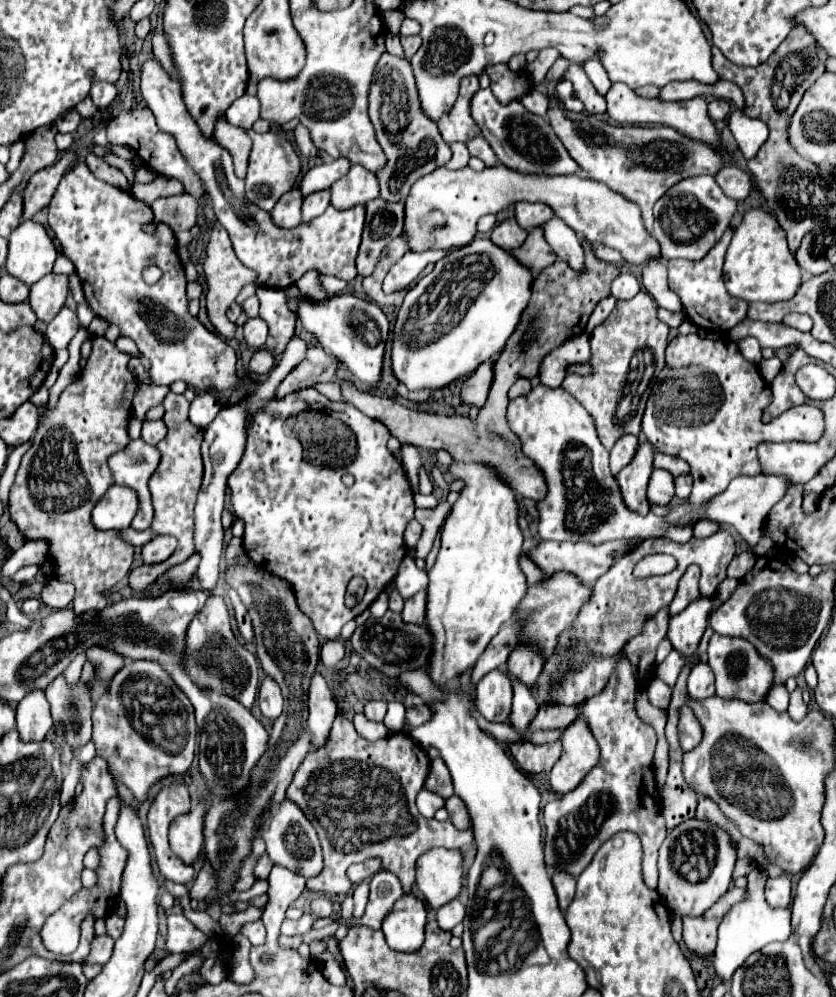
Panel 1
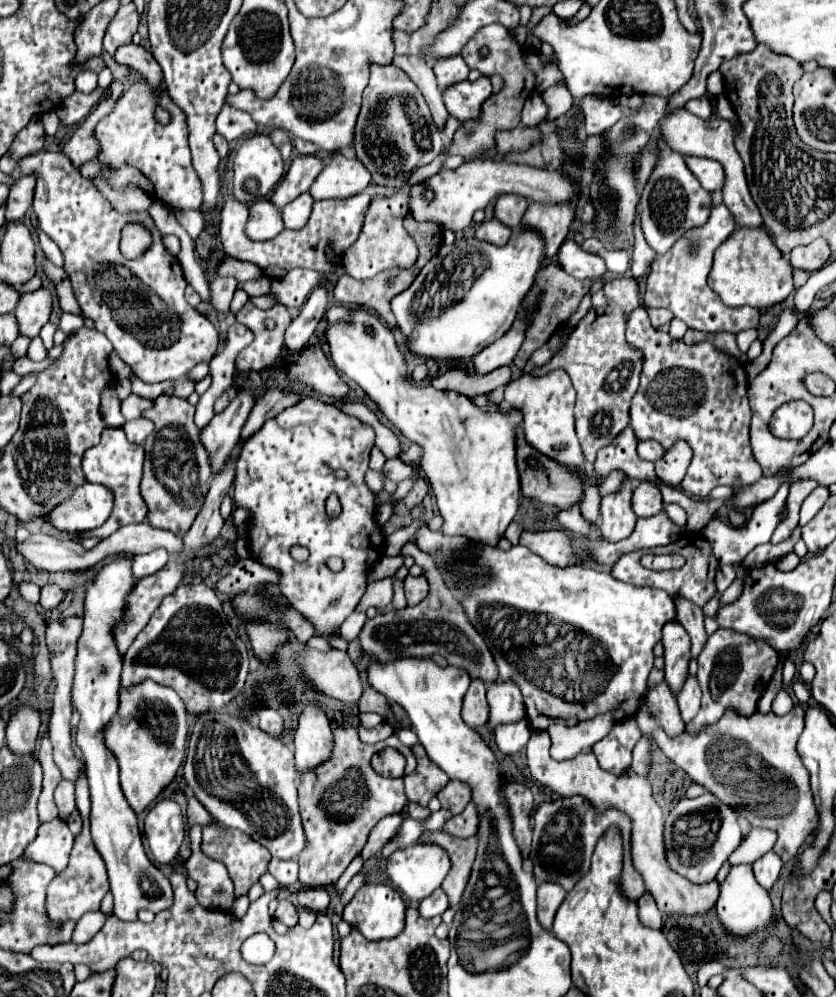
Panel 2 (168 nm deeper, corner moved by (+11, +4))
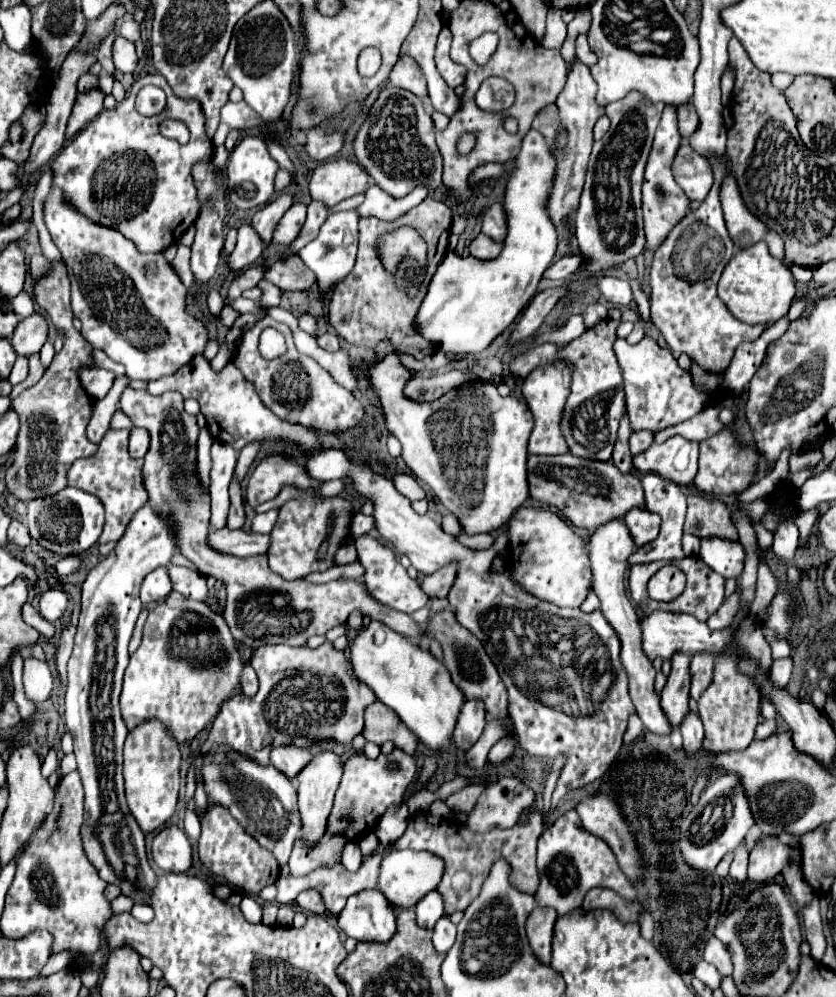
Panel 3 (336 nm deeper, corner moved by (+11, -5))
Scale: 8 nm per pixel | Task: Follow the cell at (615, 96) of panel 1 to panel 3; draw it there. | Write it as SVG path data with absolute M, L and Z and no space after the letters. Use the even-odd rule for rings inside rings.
M729 173L725 175L723 185L721 185L721 205L723 205L729 235L739 249L765 241L775 259L779 259L779 261L785 259L783 239L775 231L769 231L757 217L751 217L751 213L747 213L747 207L743 205L741 197L739 197L739 189L737 189L735 181L731 181Z

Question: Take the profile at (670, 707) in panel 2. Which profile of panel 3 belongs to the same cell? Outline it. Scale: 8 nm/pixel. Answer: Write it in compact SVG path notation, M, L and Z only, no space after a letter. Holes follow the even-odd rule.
M621 519L611 521L611 525L603 525L599 527L593 537L589 539L589 547L591 547L591 569L593 569L593 591L597 593L597 597L601 599L601 613L605 615L605 619L609 621L609 625L615 629L615 633L619 635L621 641L621 663L623 669L627 671L629 677L629 695L633 699L633 705L637 709L637 715L641 717L643 725L657 733L657 735L669 735L671 733L671 725L659 705L659 695L653 691L653 681L655 681L655 669L649 661L649 657L643 651L641 645L641 623L639 617L631 605L631 601L627 599L625 593L625 571L627 571L627 559L633 553L635 545L625 529L627 525Z

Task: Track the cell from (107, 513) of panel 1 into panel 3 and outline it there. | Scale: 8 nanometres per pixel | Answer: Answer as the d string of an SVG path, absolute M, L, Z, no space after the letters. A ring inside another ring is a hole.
M65 487L57 495L33 499L31 505L27 505L27 527L29 527L31 539L35 539L41 547L61 557L79 555L81 551L87 551L91 545L95 545L101 535L103 505L97 497L91 497L81 489Z

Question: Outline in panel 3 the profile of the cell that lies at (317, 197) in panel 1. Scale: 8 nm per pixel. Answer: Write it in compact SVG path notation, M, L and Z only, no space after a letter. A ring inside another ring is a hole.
M293 203L289 207L289 211L281 217L281 221L277 223L275 227L275 233L273 233L273 245L277 247L285 247L289 243L293 243L293 239L299 235L301 227L303 227L303 221L305 221L305 205L301 203Z

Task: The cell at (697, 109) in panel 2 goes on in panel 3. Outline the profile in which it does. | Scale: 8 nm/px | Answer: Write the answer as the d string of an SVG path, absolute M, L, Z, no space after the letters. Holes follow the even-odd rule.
M691 103L677 105L677 127L683 139L687 139L699 125L699 117L695 113L695 107Z

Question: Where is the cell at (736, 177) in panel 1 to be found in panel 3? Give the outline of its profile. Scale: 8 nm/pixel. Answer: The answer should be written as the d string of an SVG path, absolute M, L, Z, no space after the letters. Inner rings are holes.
M681 143L671 169L675 181L693 203L701 203L707 197L713 185L711 167L707 165L707 159L691 149L689 143Z

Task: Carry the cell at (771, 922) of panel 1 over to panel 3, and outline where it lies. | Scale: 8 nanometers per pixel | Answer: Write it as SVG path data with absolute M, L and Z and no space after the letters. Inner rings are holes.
M743 841L743 843L739 843L739 847L735 849L735 859L733 859L731 871L729 871L729 875L731 875L733 879L737 879L739 883L743 883L743 881L747 879L747 857L749 857L749 851L747 851L745 841Z

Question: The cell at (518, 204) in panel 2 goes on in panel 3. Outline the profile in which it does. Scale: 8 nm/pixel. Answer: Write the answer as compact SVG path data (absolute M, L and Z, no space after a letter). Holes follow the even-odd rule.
M495 203L483 215L481 233L487 235L487 237L491 237L493 241L501 243L503 237L505 237L505 229L507 229L507 219L505 219L503 207L501 207L501 203Z

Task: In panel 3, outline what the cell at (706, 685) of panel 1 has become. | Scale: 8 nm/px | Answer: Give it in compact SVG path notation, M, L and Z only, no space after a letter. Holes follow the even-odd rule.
M691 711L685 719L683 725L679 727L681 735L683 735L683 751L687 757L697 755L703 749L703 723L699 721L699 717Z

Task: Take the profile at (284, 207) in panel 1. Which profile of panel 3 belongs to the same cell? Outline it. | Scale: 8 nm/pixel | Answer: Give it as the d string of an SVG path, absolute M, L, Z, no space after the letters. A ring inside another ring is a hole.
M243 225L239 229L235 251L227 257L227 269L239 273L245 267L253 265L263 255L263 251L265 249L263 245L259 245L259 239L255 237L255 233L251 233L251 225Z

